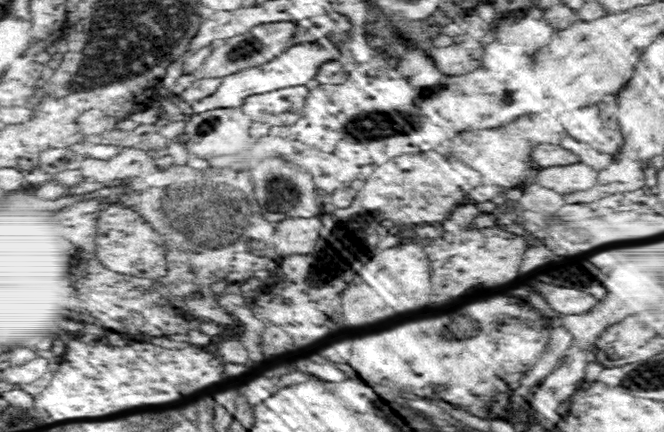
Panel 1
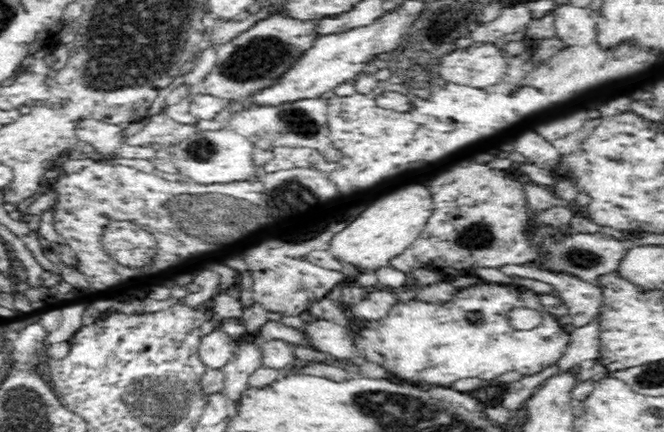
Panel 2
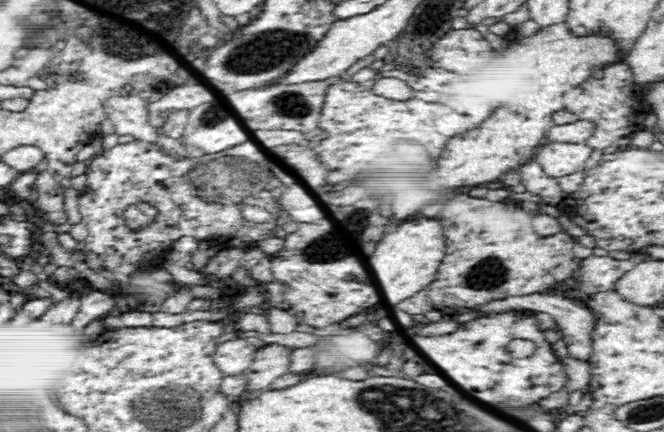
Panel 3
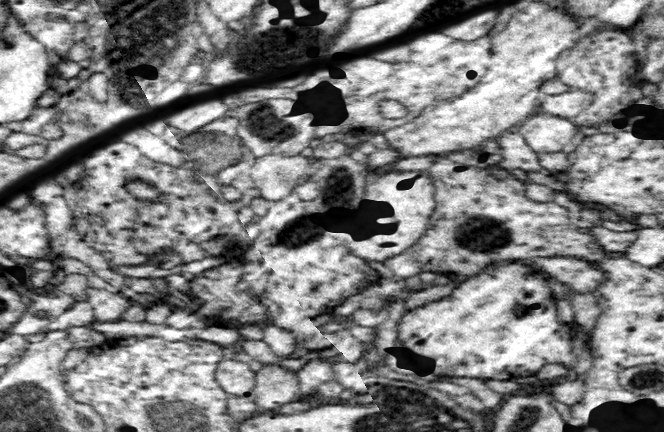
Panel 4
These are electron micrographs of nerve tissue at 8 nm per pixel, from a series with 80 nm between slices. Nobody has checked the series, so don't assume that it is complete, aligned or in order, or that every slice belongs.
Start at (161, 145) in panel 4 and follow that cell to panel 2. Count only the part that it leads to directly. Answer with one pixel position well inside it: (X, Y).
(106, 138)

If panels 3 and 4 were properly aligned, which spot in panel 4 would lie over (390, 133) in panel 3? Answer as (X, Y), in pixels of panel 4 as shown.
(374, 95)

